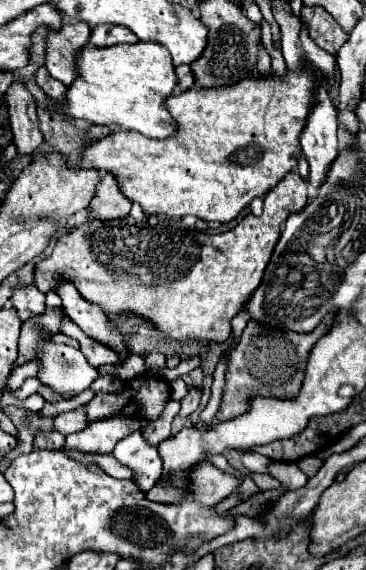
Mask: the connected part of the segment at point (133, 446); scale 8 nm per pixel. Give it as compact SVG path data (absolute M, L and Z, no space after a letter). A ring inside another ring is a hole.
M134 431L130 437L124 437L122 441L118 441L112 455L116 457L118 463L122 463L134 471L132 481L144 493L154 485L154 481L162 473L162 461L158 457L156 447L150 447L142 439L140 431Z

